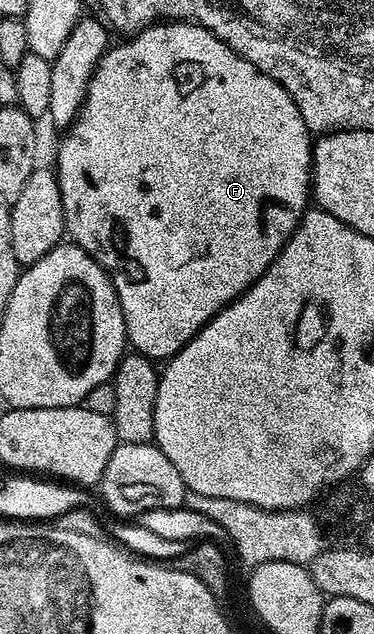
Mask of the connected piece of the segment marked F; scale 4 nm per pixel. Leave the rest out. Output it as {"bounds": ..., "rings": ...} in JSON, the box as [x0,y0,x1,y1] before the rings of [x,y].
{"bounds":[55,19,315,359],"rings":[[[173,19],[168,23],[148,26],[125,39],[122,45],[116,45],[106,49],[93,78],[89,80],[89,93],[75,125],[77,153],[73,153],[71,142],[63,142],[61,166],[56,166],[55,172],[61,182],[68,236],[80,249],[93,254],[93,258],[104,267],[115,292],[121,289],[121,281],[117,281],[113,265],[175,265],[175,309],[139,309],[139,347],[136,352],[150,359],[168,359],[174,357],[214,315],[255,284],[289,244],[290,237],[296,233],[303,214],[311,205],[315,141],[289,92],[271,79],[271,75],[263,75],[259,67],[247,63],[247,59],[231,51],[227,43],[199,24]]]}

